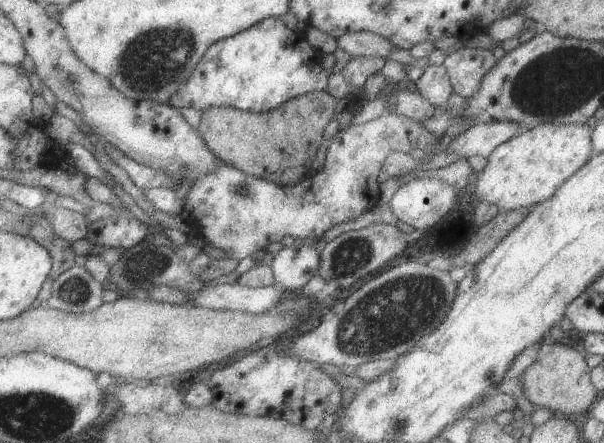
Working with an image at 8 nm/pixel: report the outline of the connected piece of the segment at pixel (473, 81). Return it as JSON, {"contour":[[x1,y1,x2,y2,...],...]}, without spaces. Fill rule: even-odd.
{"contour":[[461,47,446,55,442,67,453,92,467,100,478,93,482,79,495,65,491,50]]}

